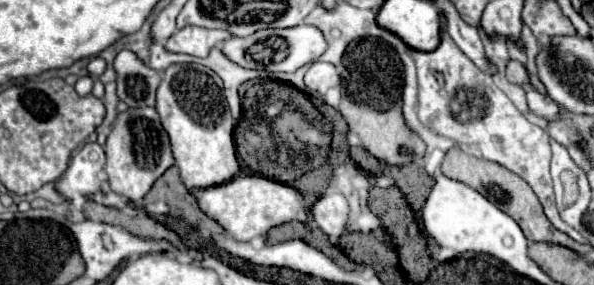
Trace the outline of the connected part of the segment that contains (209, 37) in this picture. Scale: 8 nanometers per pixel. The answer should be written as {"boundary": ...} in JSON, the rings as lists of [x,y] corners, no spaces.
{"boundary":[[[185,27],[175,31],[167,43],[165,49],[173,51],[173,53],[187,53],[187,55],[195,55],[195,57],[207,57],[209,51],[223,43],[225,39],[229,39],[231,33],[229,31],[221,31],[221,29],[207,29],[207,27]]]}

